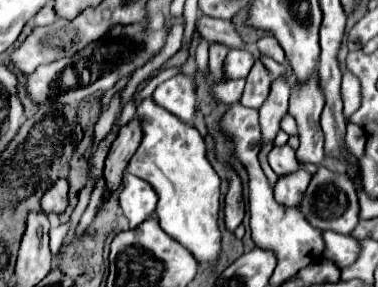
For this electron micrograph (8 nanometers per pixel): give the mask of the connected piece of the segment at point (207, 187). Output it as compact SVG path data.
M153 98L141 100L135 116L141 118L143 138L127 166L127 172L143 178L155 188L159 196L155 212L161 228L181 242L195 256L201 268L215 264L221 256L221 232L217 224L221 180L207 160L203 136L193 126L157 106Z

